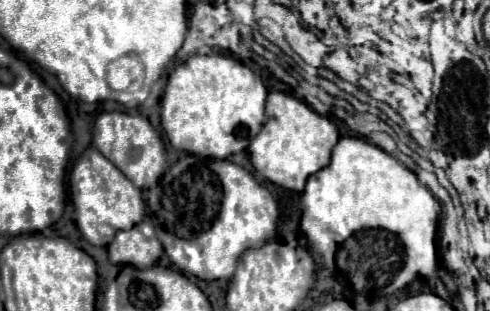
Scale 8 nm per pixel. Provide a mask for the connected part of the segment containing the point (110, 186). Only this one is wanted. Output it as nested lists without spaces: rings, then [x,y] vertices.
[[[92,147],[82,153],[70,173],[70,193],[76,211],[76,225],[90,245],[108,245],[114,239],[116,231],[132,229],[144,217],[146,205],[142,191],[134,183],[130,183],[122,175],[122,171],[118,171],[106,157],[102,157],[100,151]]]

